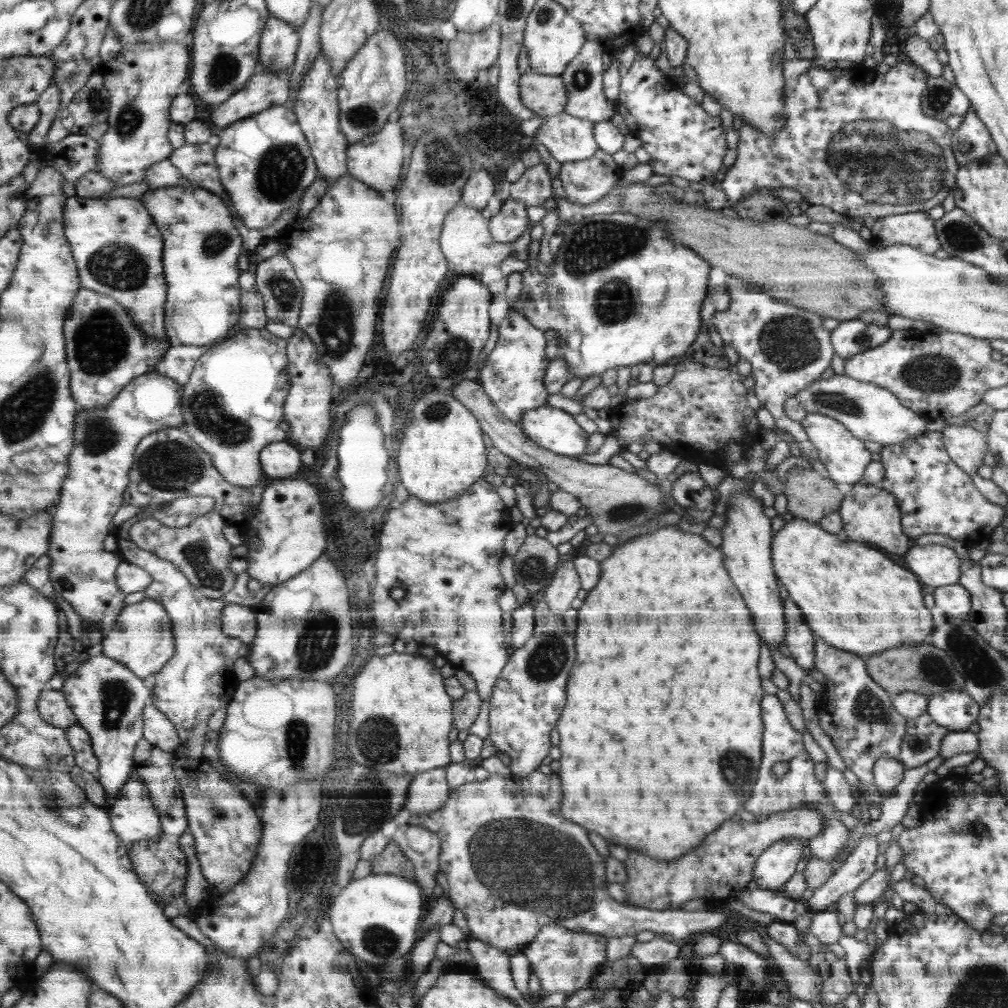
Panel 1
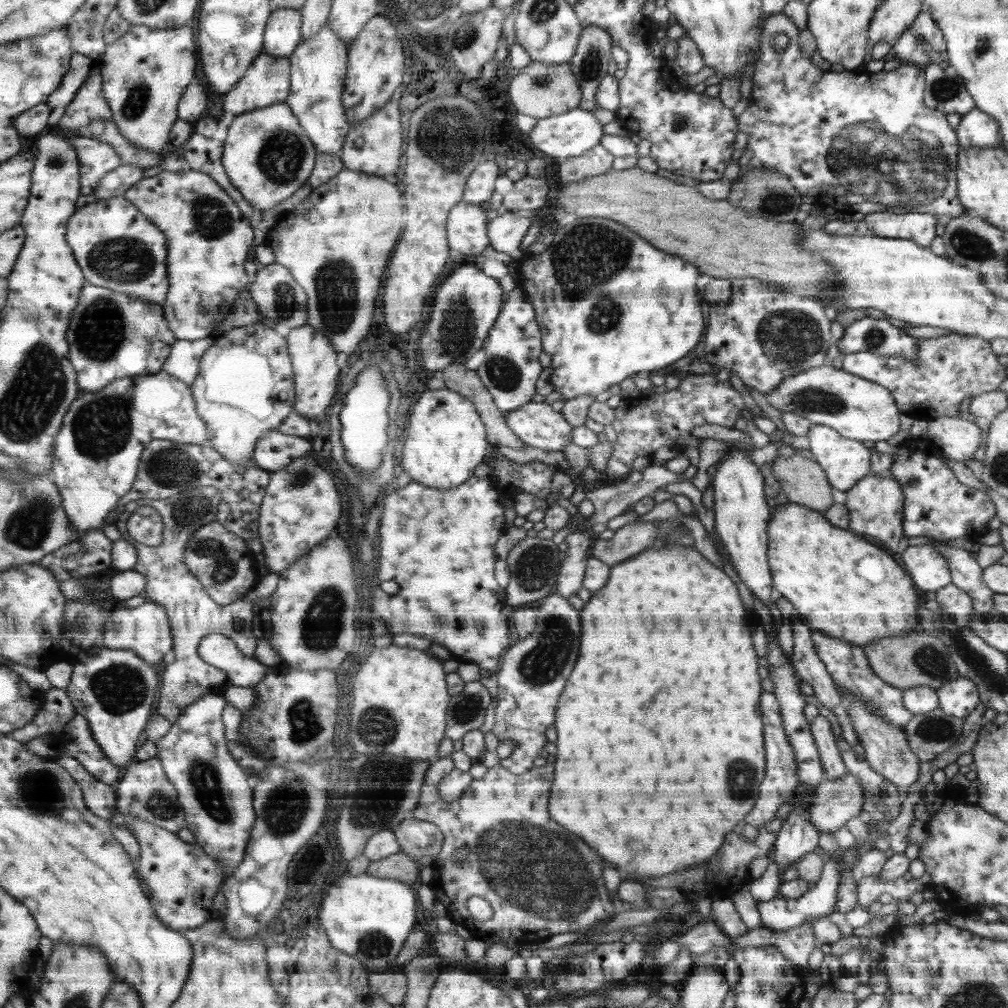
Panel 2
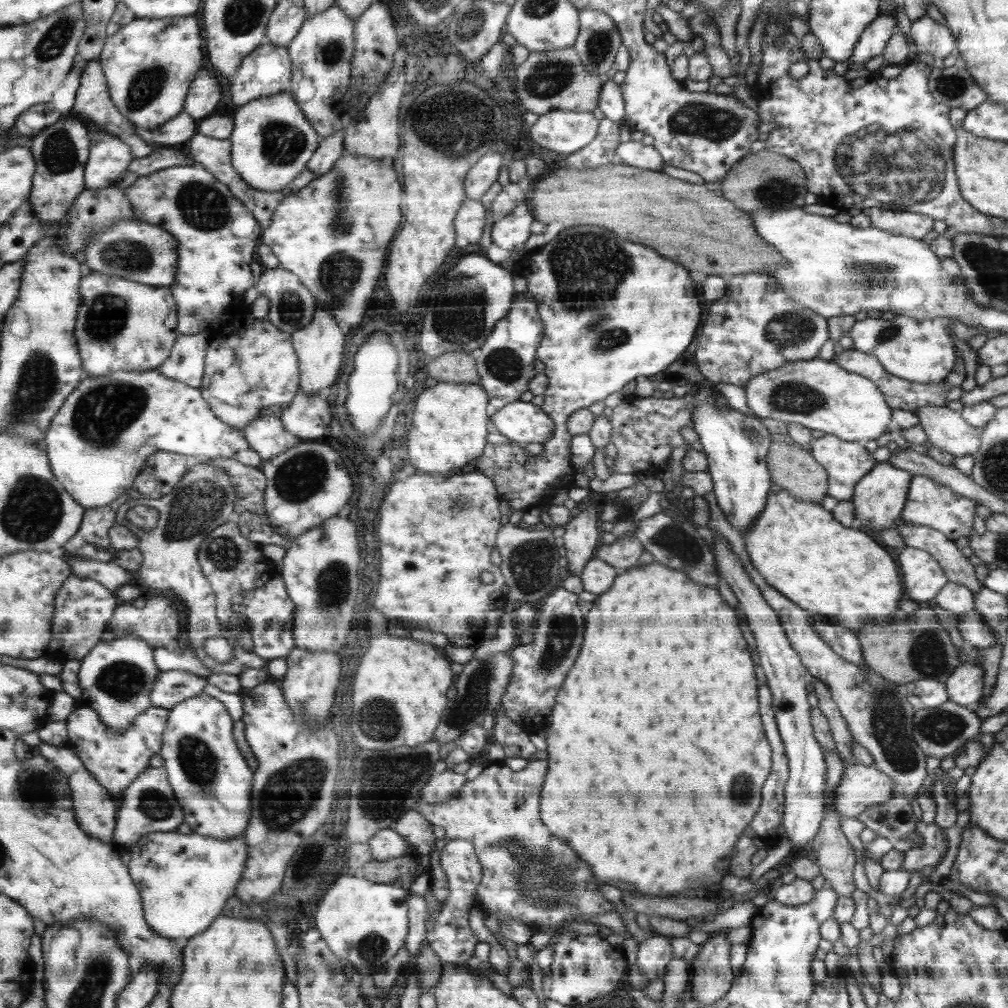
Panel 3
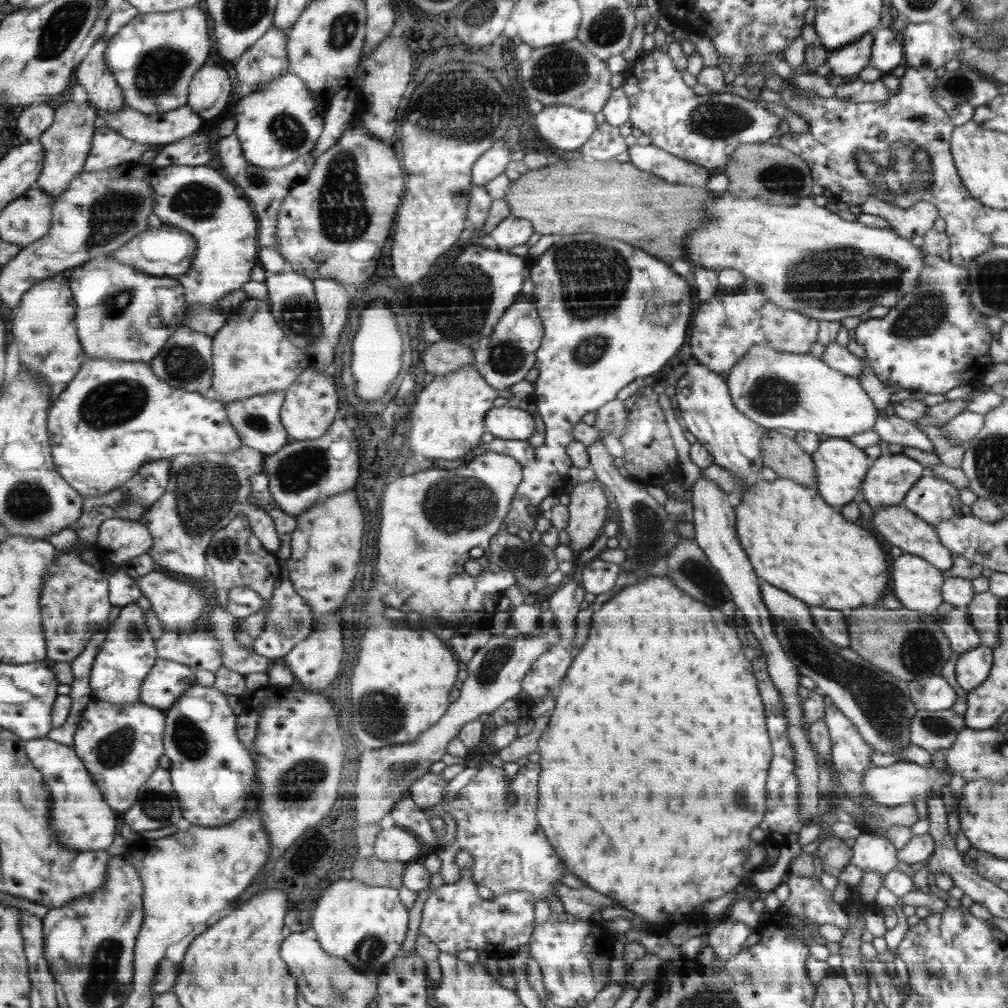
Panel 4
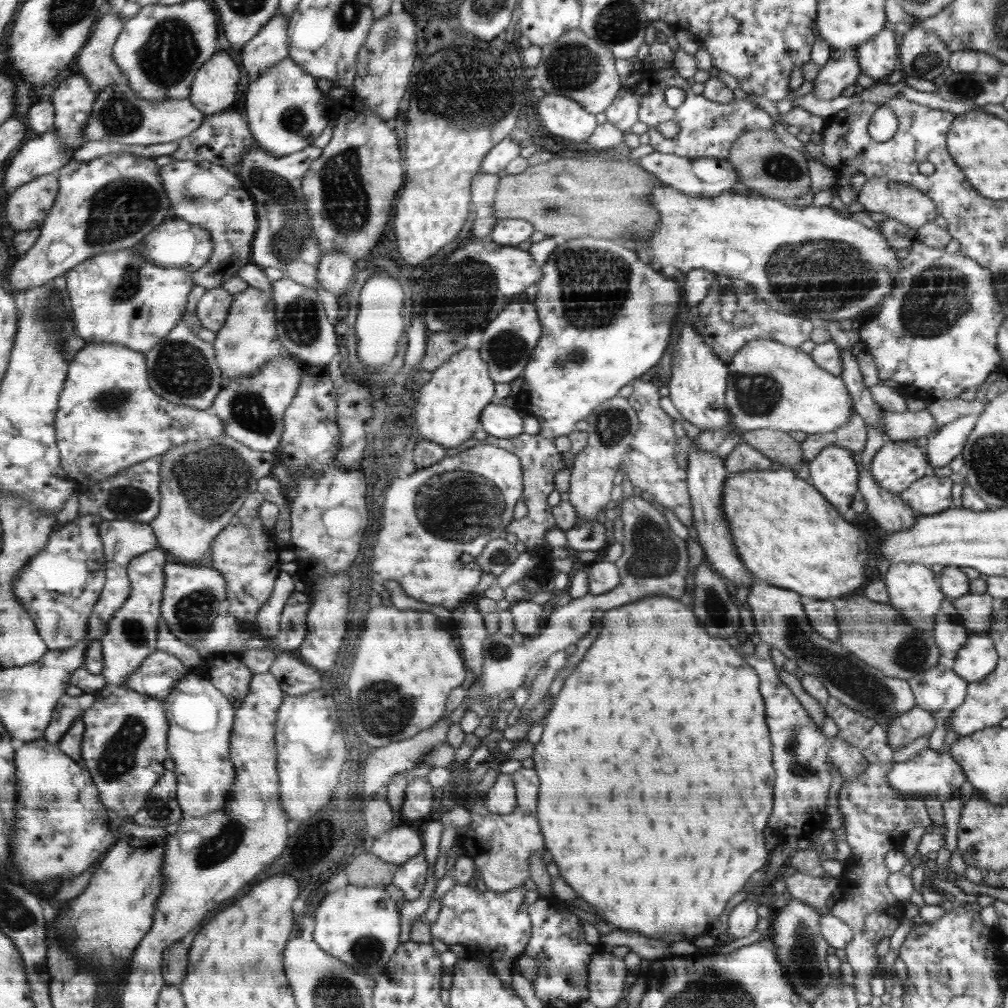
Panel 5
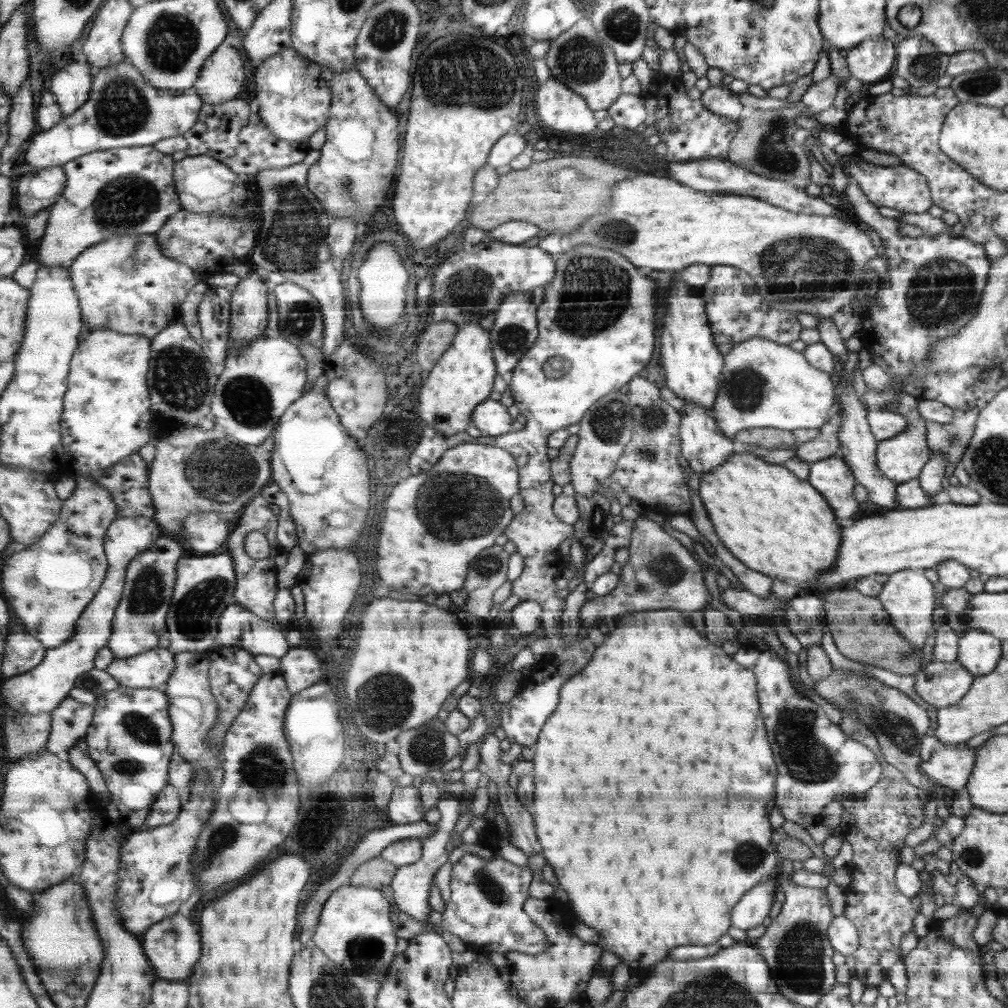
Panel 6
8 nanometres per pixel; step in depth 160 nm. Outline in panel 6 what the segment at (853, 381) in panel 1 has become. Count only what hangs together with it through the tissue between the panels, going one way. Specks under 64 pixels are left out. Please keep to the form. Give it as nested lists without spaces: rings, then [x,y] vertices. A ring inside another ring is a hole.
[[[753,337],[724,354],[719,394],[712,409],[726,438],[734,442],[735,434],[744,429],[820,428],[826,415],[837,404],[835,376],[818,370],[804,354],[766,338]]]

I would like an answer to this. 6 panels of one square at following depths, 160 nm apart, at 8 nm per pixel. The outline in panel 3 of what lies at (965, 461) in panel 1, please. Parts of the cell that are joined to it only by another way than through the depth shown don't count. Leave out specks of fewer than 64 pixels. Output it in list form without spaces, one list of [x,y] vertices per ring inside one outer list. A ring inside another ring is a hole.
[[[931,405],[918,409],[916,415],[920,419],[919,424],[926,433],[927,441],[932,445],[953,454],[955,457],[974,454],[978,450],[981,441],[980,433],[975,426],[962,419],[961,412],[950,410],[946,405],[942,407]]]

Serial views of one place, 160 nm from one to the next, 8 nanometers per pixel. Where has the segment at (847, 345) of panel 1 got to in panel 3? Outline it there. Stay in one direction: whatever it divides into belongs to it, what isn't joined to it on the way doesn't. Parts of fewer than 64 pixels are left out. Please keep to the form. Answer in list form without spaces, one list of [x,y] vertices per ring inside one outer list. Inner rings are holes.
[[[896,315],[892,320],[868,317],[856,321],[848,336],[854,343],[854,350],[876,355],[891,375],[910,382],[935,385],[940,381],[946,382],[956,362],[953,324],[956,320],[942,317],[924,320],[904,315]]]

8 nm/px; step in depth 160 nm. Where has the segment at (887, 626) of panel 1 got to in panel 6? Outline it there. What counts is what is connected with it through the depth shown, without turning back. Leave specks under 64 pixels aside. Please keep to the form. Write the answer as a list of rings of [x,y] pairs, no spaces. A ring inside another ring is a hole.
[[[737,449],[725,464],[715,468],[713,472],[700,476],[699,495],[709,512],[716,534],[724,547],[748,568],[757,570],[766,576],[774,576],[780,580],[793,580],[800,586],[816,586],[816,590],[824,590],[817,584],[820,572],[826,572],[834,566],[838,548],[843,534],[832,507],[824,495],[806,479],[798,478],[782,465],[764,462],[750,451]]]

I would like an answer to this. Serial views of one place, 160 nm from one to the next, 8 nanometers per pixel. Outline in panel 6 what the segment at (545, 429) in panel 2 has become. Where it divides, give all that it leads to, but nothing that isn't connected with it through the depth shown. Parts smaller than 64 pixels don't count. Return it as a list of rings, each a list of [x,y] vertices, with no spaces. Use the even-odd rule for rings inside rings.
[[[490,397],[477,406],[470,420],[476,428],[488,436],[501,436],[512,430],[512,418],[506,406],[502,406],[500,401],[492,400]]]

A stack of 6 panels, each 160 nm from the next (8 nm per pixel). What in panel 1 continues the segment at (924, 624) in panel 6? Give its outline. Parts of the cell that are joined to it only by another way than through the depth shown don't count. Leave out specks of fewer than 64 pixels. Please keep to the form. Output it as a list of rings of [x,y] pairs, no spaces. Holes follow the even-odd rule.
[[[930,544],[930,546],[914,546],[908,550],[905,560],[908,568],[921,578],[928,586],[946,586],[961,580],[962,567],[956,552],[948,546]]]

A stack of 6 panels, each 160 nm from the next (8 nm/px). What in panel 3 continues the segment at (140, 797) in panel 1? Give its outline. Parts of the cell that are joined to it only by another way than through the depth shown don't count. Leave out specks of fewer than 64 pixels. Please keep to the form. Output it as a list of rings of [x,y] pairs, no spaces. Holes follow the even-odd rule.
[[[176,831],[148,833],[141,837],[141,840],[132,847],[129,873],[140,891],[145,918],[150,926],[158,934],[169,939],[180,937],[189,939],[194,937],[194,934],[204,933],[216,920],[216,916],[223,912],[226,900],[237,894],[238,885],[248,864],[249,848],[245,834],[229,840],[218,840],[196,832],[180,834]]]

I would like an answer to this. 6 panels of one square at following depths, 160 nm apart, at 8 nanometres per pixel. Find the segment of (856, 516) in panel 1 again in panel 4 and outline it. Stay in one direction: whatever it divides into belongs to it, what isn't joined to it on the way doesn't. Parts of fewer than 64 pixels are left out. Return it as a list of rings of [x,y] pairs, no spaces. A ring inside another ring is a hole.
[[[883,453],[866,473],[862,485],[864,500],[872,510],[883,506],[898,506],[909,490],[920,480],[924,468],[916,460],[901,453]]]

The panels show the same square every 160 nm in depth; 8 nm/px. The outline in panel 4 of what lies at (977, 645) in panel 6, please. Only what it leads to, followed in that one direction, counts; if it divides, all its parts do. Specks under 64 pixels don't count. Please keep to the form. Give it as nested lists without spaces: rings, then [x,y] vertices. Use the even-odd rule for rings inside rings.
[[[980,644],[972,650],[961,653],[955,667],[956,682],[967,693],[972,693],[989,678],[992,668],[993,649]]]

